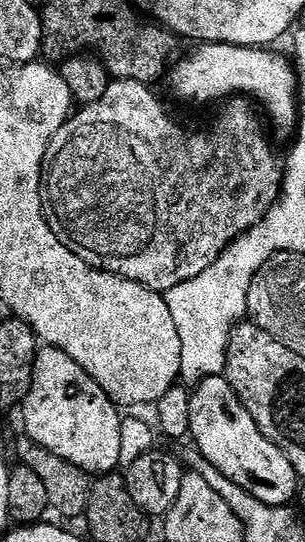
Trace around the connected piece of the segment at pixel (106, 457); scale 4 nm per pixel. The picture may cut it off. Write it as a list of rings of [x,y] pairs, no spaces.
[[[42,347],[37,354],[31,390],[23,405],[28,439],[39,442],[51,454],[67,458],[87,474],[109,474],[121,464],[119,434],[122,413],[105,391],[63,350]]]

